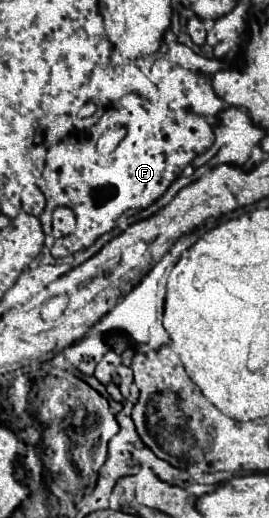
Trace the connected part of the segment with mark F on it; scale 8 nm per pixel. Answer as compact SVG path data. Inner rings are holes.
M141 57L137 59L137 65L157 85L161 95L157 103L145 101L137 95L125 95L119 101L119 107L106 109L98 122L89 131L79 135L79 139L75 135L69 135L47 151L47 167L43 169L39 181L39 191L47 199L47 211L65 205L77 215L77 231L73 235L57 239L51 247L51 255L55 259L63 259L69 253L93 245L97 237L119 227L129 213L151 205L165 193L169 183L181 175L185 165L189 165L197 155L207 151L215 141L213 127L207 119L219 113L223 101L213 93L211 77L191 73L179 65L173 65L167 57Z

